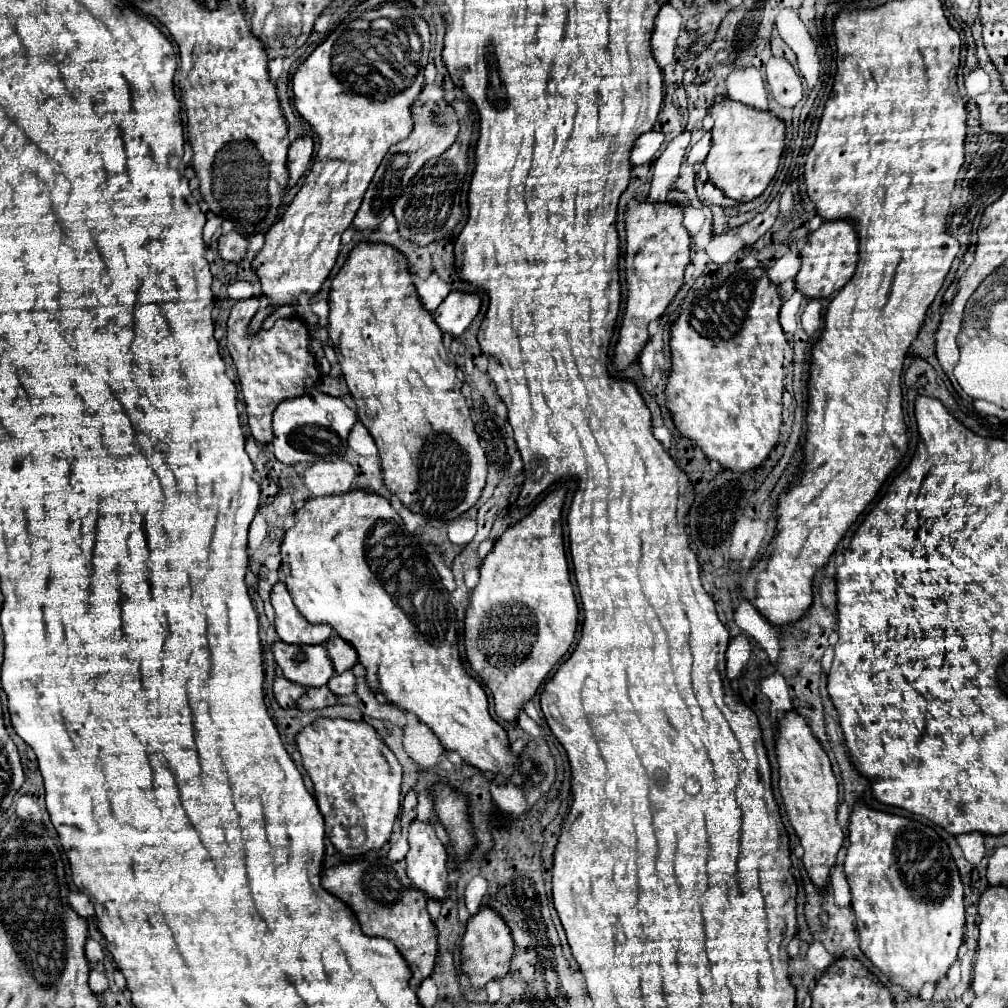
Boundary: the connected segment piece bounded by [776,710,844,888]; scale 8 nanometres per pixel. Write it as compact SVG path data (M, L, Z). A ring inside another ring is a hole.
M796 710L786 712L778 722L780 736L776 736L776 756L780 772L780 796L788 814L792 828L796 830L800 844L804 848L802 862L808 870L810 880L824 888L830 876L830 868L836 862L836 854L844 842L844 832L836 822L838 806L838 786L832 772L828 754L812 734L804 716Z

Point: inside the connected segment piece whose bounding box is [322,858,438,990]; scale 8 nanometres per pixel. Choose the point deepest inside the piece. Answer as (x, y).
(380, 894)

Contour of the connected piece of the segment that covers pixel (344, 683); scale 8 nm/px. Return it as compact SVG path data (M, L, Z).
M346 670L344 674L332 676L328 682L328 688L336 694L336 696L350 696L356 692L356 676L352 670Z

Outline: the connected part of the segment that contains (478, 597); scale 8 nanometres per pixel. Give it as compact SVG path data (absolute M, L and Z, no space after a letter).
M558 488L550 492L524 520L506 530L494 544L492 552L480 566L480 582L472 590L470 606L464 620L464 646L466 660L472 670L484 680L494 698L494 710L500 720L510 724L518 722L518 716L528 700L534 698L540 684L556 668L556 664L570 650L578 628L578 604L570 584L570 572L564 556L562 540L562 504L566 490Z

